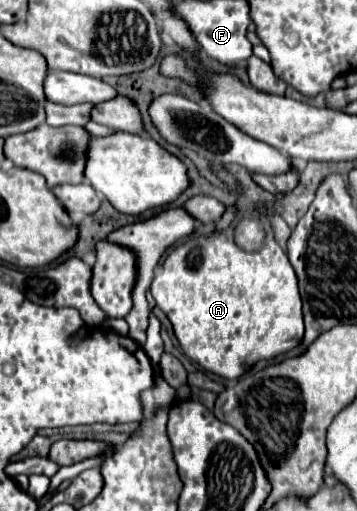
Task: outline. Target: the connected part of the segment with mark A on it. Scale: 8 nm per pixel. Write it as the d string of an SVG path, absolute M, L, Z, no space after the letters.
M234 226L214 236L190 236L166 256L162 272L152 280L150 292L158 308L172 322L184 354L206 372L226 380L238 380L258 360L272 360L278 354L286 354L296 348L304 336L302 298L297 276L292 272L286 252L276 244L272 232L266 232L264 246L258 252L246 252L236 246Z

